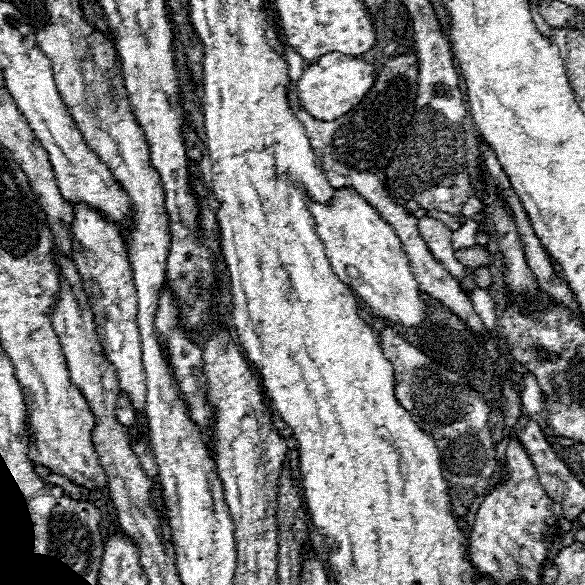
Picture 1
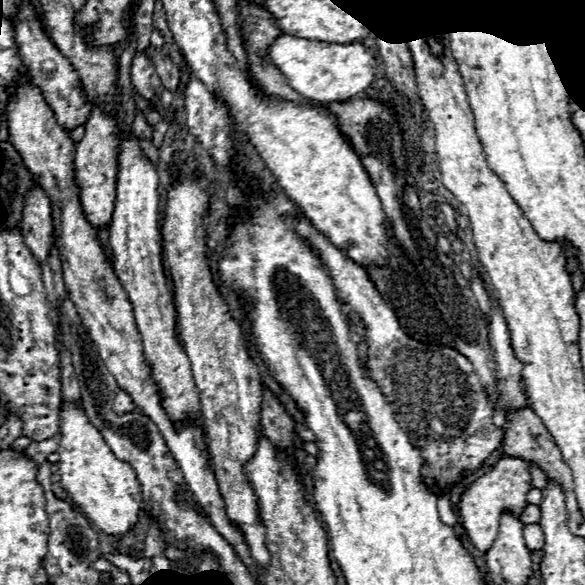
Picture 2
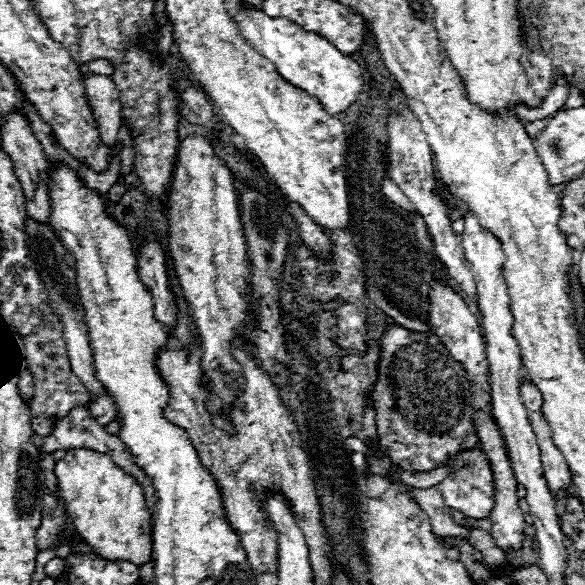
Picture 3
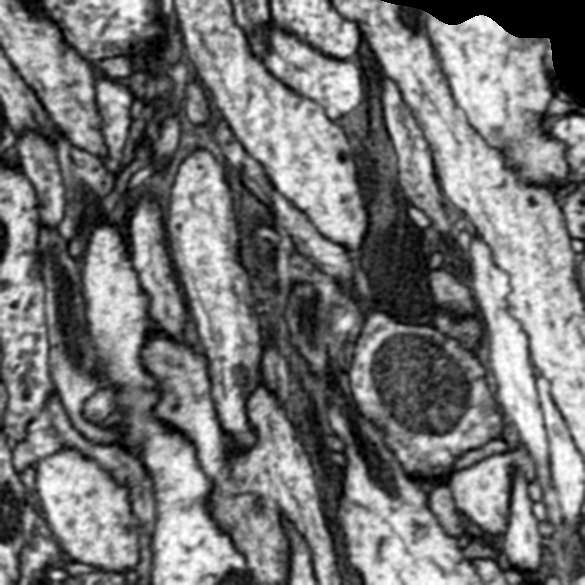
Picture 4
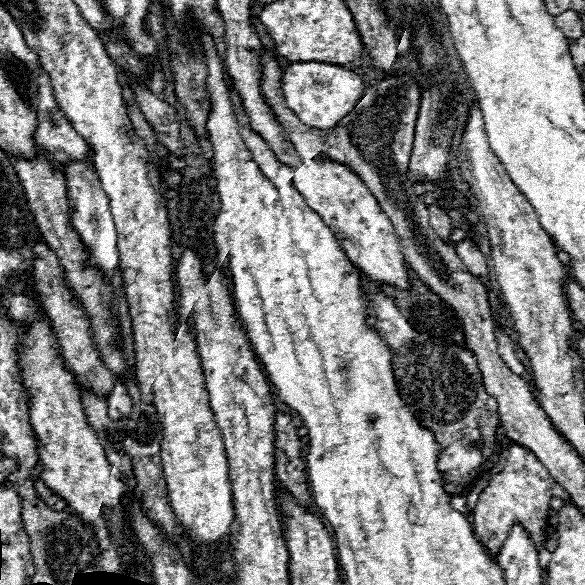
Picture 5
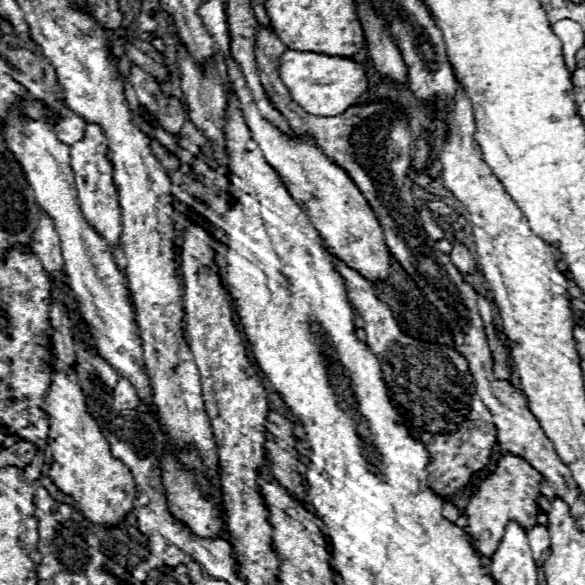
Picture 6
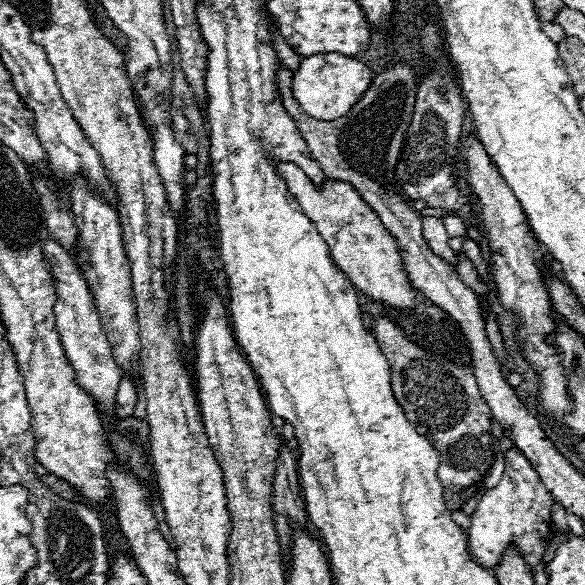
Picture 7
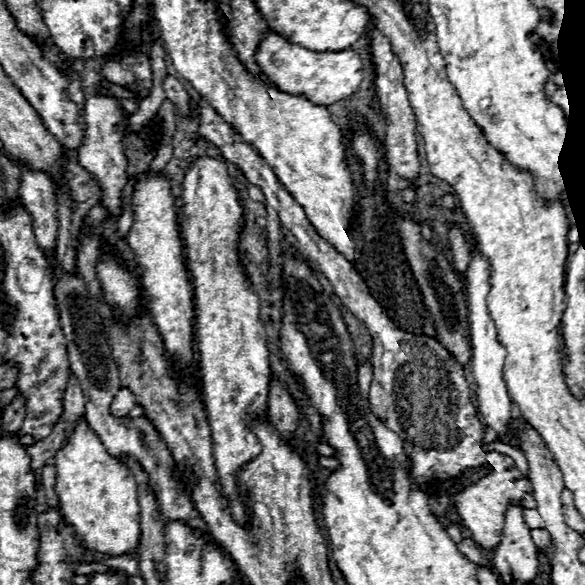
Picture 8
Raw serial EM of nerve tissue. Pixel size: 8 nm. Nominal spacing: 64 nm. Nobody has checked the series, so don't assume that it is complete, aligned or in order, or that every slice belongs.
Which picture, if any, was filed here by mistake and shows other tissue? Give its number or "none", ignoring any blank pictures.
none

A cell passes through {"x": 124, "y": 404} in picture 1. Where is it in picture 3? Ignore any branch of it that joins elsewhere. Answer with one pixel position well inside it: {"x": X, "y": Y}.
{"x": 103, "y": 410}

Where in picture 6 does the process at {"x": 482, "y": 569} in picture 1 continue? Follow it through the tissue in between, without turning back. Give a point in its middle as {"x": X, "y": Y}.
{"x": 509, "y": 494}

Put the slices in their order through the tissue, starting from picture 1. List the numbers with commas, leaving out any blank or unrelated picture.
1, 7, 5, 6, 2, 8, 4, 3

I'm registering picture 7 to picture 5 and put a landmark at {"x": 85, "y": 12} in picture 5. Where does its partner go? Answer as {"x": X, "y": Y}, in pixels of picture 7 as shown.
{"x": 90, "y": 3}

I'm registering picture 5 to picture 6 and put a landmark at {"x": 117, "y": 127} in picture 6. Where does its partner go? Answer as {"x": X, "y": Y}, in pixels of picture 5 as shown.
{"x": 112, "y": 136}

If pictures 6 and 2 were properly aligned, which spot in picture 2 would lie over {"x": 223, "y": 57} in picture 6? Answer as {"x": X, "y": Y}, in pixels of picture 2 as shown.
{"x": 219, "y": 54}

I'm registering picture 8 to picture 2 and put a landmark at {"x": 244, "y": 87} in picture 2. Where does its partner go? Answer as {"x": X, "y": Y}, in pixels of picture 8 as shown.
{"x": 251, "y": 100}

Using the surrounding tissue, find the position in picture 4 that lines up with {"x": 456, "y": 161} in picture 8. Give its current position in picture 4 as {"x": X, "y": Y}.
{"x": 466, "y": 188}

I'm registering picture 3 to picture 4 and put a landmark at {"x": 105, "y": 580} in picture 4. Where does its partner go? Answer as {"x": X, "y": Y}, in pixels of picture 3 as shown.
{"x": 118, "y": 565}

